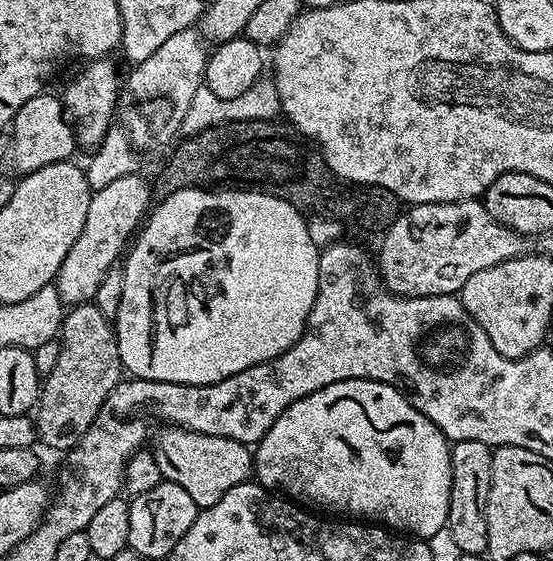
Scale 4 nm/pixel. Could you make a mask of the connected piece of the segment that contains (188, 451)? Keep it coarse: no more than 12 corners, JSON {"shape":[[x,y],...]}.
{"shape":[[169,424],[153,435],[163,479],[199,508],[251,477],[247,443]]}

